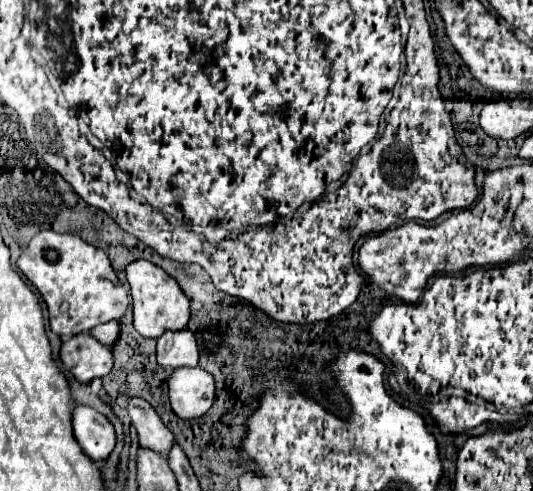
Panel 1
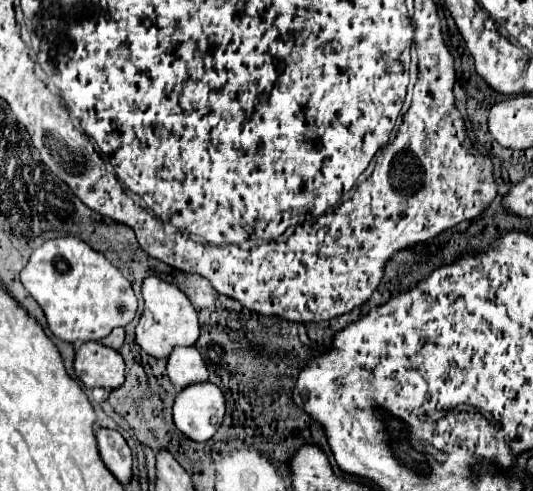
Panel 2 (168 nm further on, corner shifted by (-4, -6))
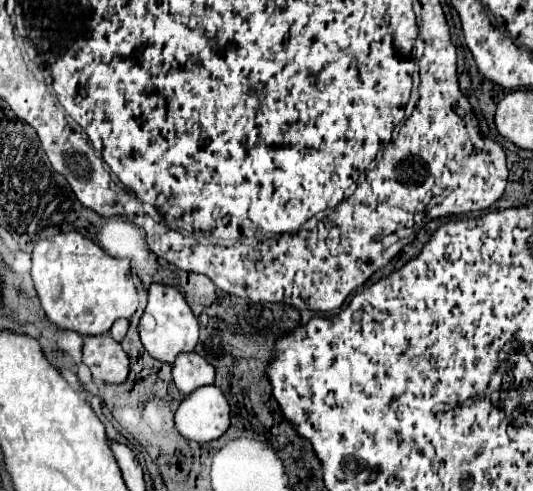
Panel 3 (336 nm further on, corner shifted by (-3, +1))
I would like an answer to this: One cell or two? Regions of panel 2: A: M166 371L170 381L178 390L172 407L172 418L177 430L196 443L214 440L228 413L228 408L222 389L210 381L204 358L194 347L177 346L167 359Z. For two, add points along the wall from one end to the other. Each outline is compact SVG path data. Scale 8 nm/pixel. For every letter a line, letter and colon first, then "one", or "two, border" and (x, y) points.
A: two, border (209, 381), (192, 383), (178, 391)

